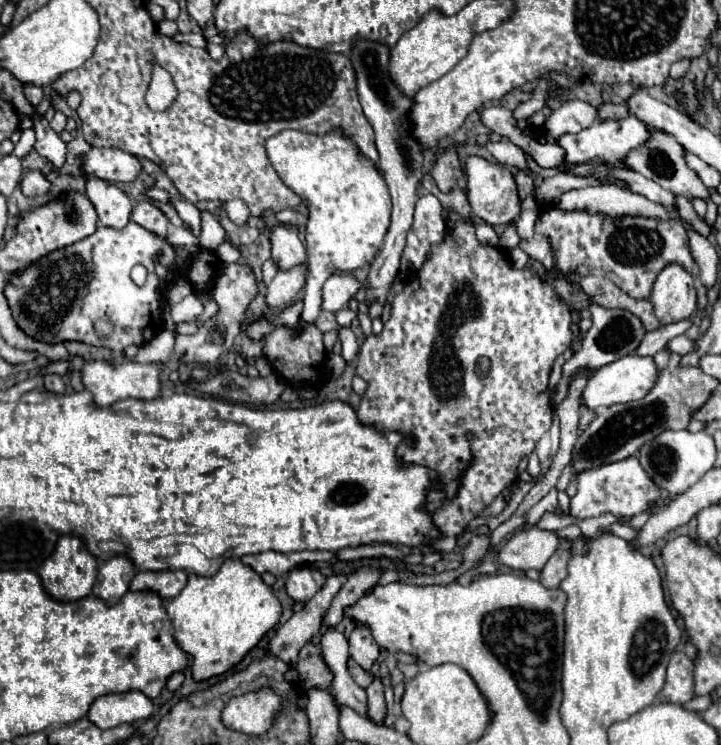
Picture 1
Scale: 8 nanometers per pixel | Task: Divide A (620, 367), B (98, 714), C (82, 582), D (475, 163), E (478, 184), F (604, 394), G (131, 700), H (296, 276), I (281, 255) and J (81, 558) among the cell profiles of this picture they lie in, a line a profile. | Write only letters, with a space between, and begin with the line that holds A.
A F
B G
C J
D E
H
I

